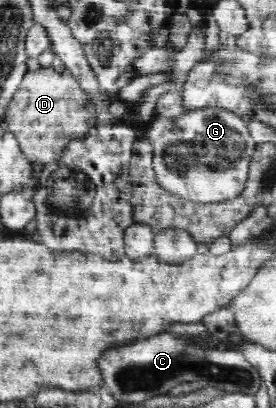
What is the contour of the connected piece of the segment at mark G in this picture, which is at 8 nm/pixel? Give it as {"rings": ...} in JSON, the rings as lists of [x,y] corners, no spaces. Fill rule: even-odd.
{"rings":[[[220,106],[191,108],[189,113],[169,118],[156,115],[149,123],[151,129],[143,131],[143,137],[151,142],[154,150],[153,171],[161,187],[172,194],[195,203],[217,203],[236,198],[248,181],[249,167],[253,154],[257,151],[257,143],[249,135],[245,123],[239,119],[239,113],[229,111]]]}

